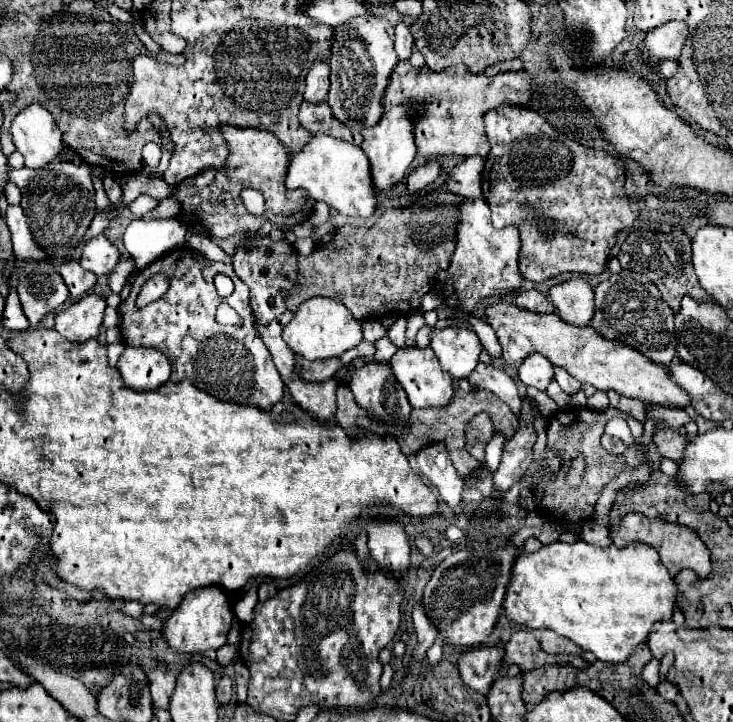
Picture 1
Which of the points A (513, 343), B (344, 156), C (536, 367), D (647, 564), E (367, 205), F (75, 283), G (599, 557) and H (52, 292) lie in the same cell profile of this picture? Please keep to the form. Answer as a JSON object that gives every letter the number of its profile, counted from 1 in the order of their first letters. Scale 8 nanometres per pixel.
{"A":1,"B":2,"C":3,"D":4,"E":2,"F":5,"G":4,"H":6}

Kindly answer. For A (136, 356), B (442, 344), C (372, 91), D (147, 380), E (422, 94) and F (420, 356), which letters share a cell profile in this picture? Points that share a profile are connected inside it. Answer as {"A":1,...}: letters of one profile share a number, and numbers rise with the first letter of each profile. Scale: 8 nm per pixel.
{"A":1,"B":2,"C":3,"D":1,"E":4,"F":5}

